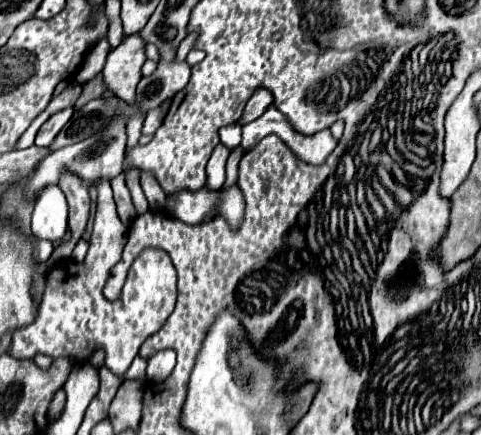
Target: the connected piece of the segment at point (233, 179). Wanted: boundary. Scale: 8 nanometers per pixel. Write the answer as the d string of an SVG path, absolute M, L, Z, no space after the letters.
M241 146L233 149L230 152L230 155L228 157L227 164L226 164L226 180L223 185L224 188L228 188L237 182L238 166L244 154L245 154L245 151Z

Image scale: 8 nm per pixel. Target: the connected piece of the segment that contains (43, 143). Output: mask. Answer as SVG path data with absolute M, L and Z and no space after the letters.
M67 107L67 109L63 109L63 111L51 115L51 117L47 119L47 123L41 125L41 129L39 129L37 137L35 137L35 145L39 145L39 147L49 147L51 141L55 139L55 135L61 131L61 127L71 119L73 111L75 111L73 107Z

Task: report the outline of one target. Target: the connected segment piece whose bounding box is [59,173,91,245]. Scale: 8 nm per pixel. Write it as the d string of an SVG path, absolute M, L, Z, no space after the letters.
M63 175L59 181L61 191L67 197L67 205L69 205L69 229L71 229L71 241L77 245L77 241L81 239L81 235L85 233L87 227L87 219L89 219L89 209L91 209L91 201L89 201L89 191L83 185L83 181L75 175Z

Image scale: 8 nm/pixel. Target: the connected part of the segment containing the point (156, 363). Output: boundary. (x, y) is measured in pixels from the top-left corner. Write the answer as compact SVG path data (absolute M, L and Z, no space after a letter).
M165 349L155 353L149 361L147 361L147 381L151 383L161 383L165 381L176 364L176 353L173 349Z

